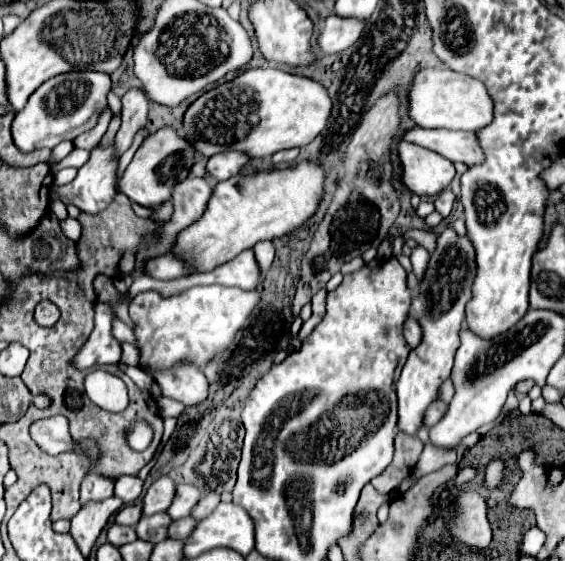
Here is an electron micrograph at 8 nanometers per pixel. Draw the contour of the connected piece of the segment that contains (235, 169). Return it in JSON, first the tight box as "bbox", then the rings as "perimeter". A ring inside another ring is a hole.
{"bbox":[207,151,249,181],"perimeter":[[[225,151],[225,153],[217,153],[209,159],[207,163],[207,171],[213,179],[217,181],[225,181],[237,173],[241,173],[241,169],[249,163],[249,155],[247,153],[233,153],[233,151]]]}

